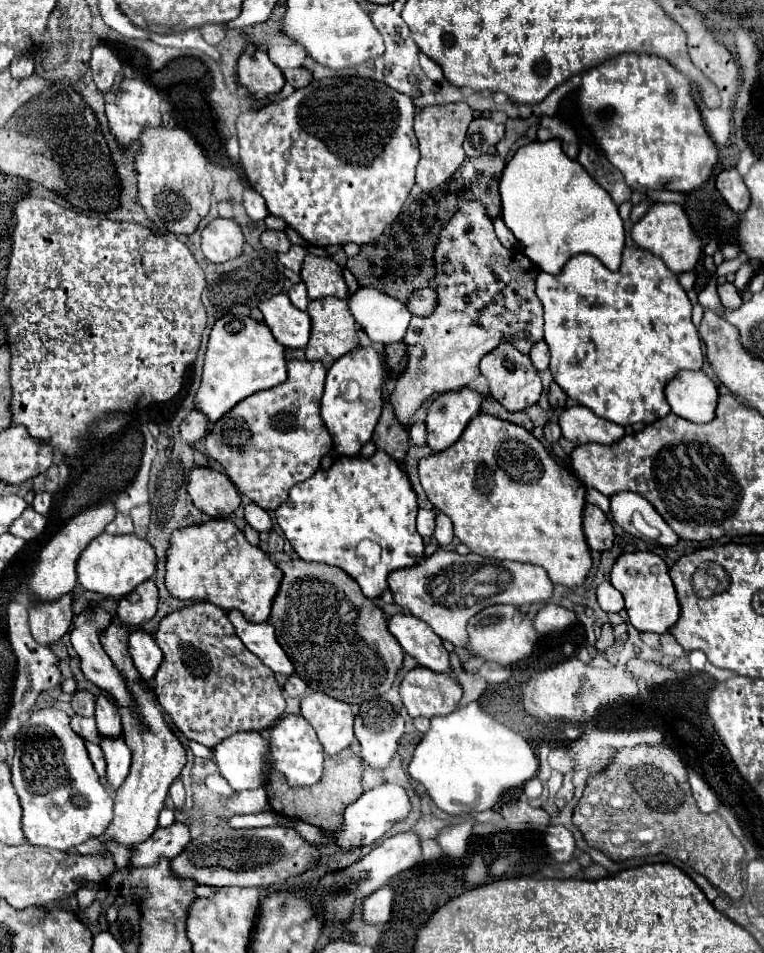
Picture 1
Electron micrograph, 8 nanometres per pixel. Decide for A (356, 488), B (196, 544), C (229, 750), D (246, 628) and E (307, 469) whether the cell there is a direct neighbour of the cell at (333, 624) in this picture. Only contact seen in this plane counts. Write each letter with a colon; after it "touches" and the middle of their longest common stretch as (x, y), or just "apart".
A: touches (344, 572)
B: touches (277, 592)
C: apart
D: touches (281, 646)
E: apart

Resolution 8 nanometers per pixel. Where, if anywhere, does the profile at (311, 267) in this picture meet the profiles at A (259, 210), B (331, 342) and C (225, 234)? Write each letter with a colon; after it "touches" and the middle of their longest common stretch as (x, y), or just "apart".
A: apart
B: touches (329, 295)
C: apart

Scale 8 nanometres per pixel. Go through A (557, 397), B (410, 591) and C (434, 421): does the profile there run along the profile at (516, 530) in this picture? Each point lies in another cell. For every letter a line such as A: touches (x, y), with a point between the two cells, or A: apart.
A: apart
B: touches (517, 561)
C: touches (459, 436)

